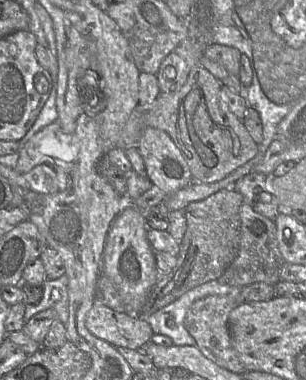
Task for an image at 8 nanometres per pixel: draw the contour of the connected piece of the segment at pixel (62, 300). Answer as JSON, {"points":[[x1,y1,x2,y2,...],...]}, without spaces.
{"points":[[66,274,55,280,46,280,43,284,44,295,36,305,26,304,24,320,27,322,35,314,54,309,58,321,66,325,69,317,68,277]]}

